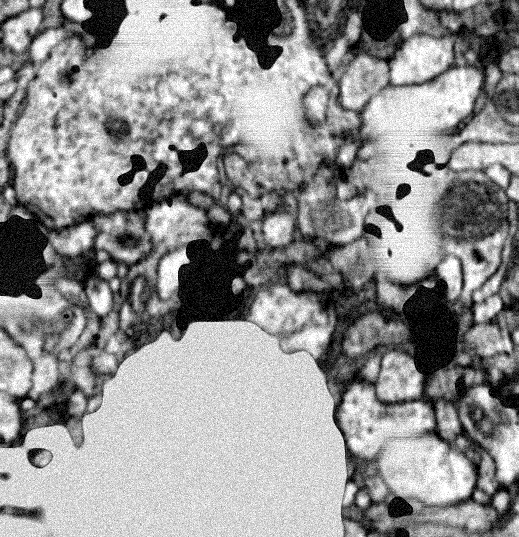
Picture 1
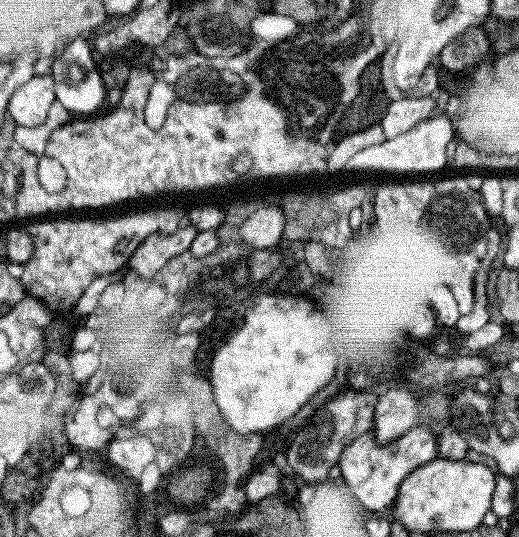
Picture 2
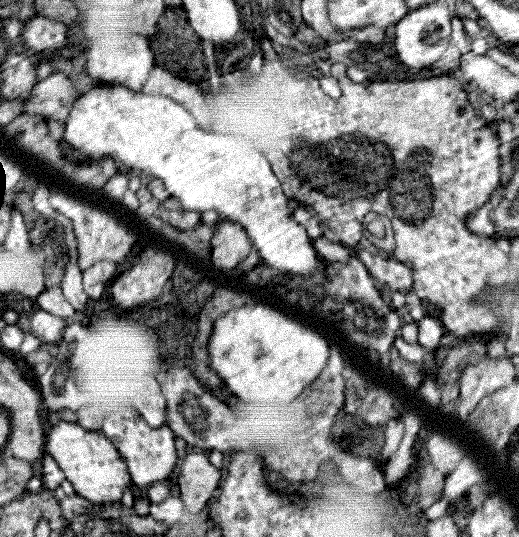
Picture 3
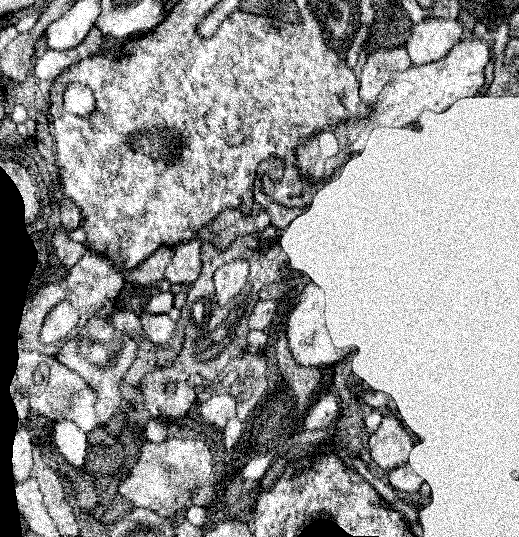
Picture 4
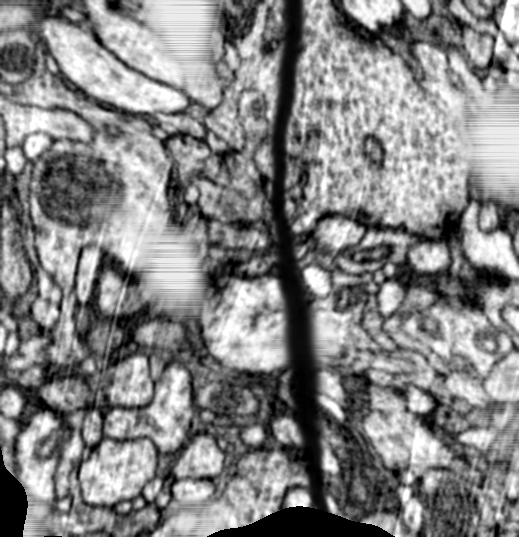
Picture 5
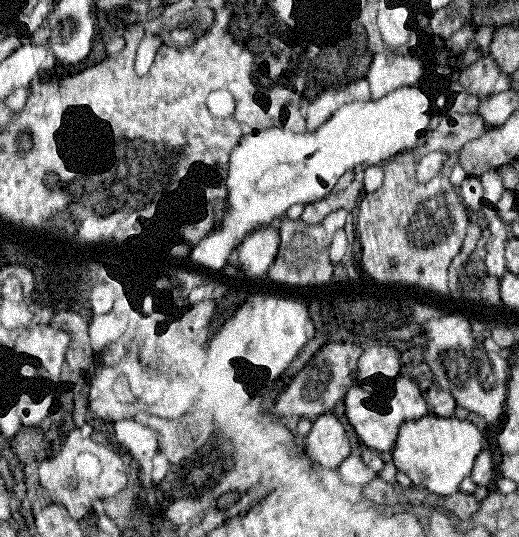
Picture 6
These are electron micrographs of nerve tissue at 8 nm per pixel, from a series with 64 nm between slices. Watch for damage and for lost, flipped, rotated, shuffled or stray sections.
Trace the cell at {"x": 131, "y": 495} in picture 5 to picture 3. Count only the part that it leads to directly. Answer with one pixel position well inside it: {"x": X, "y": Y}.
{"x": 93, "y": 465}

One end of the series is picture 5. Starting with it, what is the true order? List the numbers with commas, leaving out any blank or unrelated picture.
5, 1, 4, 2, 6, 3

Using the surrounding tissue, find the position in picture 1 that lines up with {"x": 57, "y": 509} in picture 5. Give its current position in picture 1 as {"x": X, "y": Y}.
{"x": 489, "y": 503}

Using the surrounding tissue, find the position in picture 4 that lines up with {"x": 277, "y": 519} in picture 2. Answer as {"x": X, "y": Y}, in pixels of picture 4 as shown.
{"x": 343, "y": 441}

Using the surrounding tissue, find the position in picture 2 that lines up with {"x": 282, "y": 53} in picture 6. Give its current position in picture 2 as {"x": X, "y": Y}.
{"x": 310, "y": 113}

